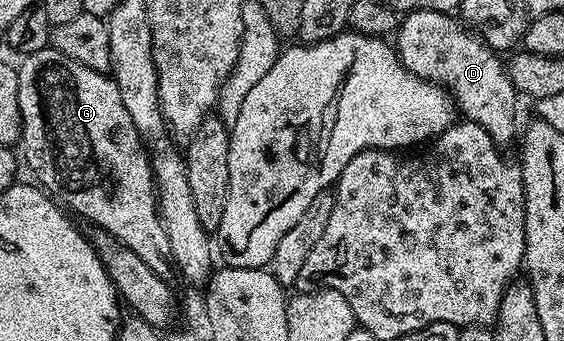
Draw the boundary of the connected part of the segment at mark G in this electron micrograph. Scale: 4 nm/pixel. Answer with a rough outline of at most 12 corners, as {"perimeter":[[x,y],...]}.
{"perimeter":[[52,48],[17,67],[47,194],[176,267],[120,88]]}

